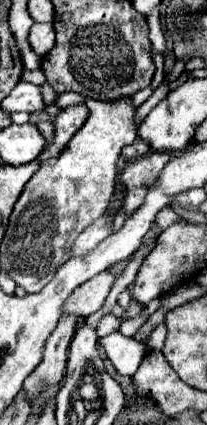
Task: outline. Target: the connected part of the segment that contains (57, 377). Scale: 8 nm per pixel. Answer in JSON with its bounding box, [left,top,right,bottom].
[23,316,79,400]

